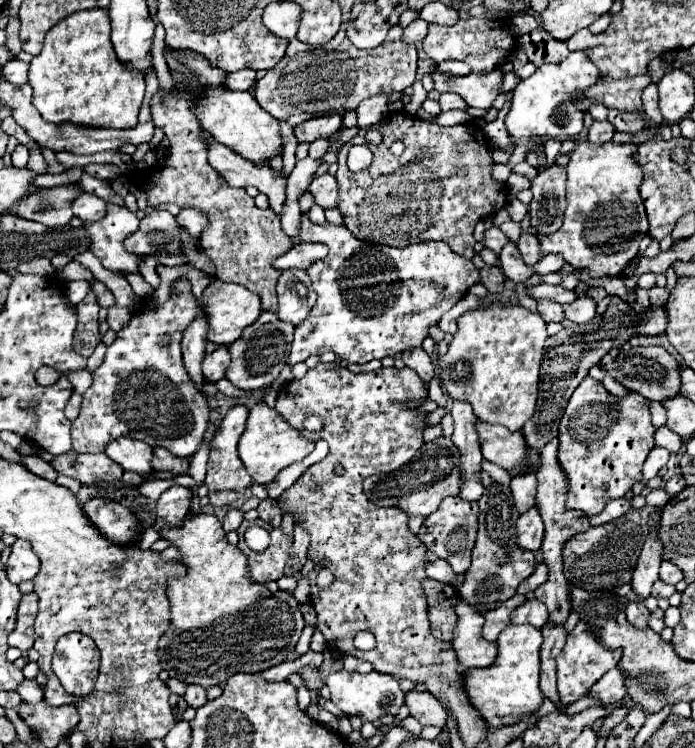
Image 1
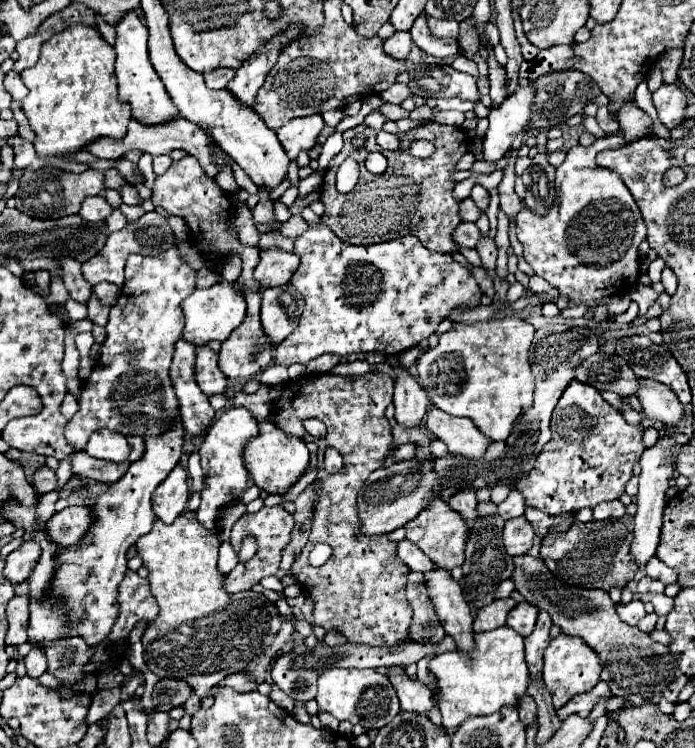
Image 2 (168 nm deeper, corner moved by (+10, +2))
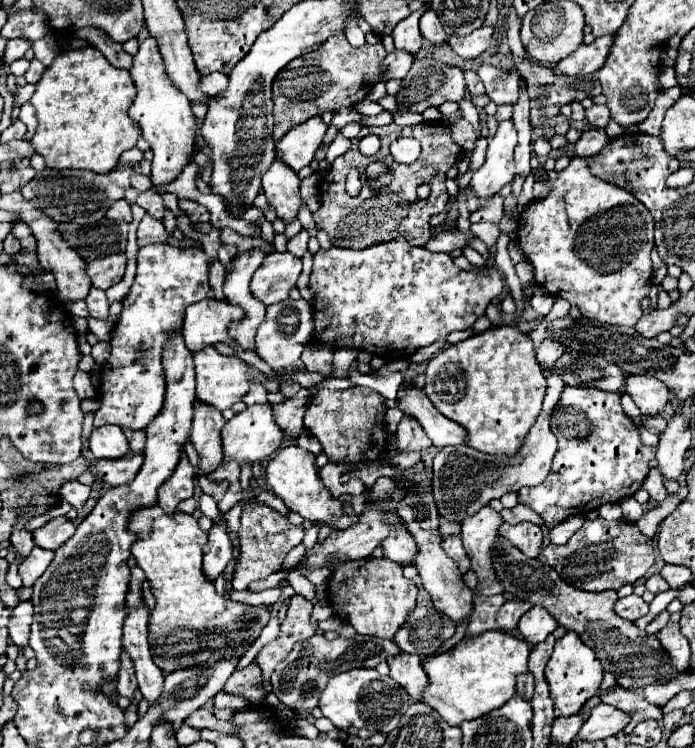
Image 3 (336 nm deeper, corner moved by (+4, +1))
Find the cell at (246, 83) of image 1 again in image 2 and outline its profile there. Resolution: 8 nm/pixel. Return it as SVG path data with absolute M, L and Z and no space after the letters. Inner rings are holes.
M214 69L214 71L204 73L206 87L210 87L210 89L224 89L232 77L234 77L232 69Z

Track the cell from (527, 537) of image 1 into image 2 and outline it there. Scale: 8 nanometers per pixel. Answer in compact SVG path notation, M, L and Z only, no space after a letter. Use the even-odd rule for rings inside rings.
M516 517L504 523L504 531L502 531L502 539L504 539L504 547L508 555L524 555L530 551L532 541L534 541L534 529L532 525L526 521L526 517Z

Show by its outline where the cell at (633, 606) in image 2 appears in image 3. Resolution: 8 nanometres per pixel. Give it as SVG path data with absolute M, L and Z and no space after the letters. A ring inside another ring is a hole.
M630 594L630 596L620 598L620 600L616 602L614 612L616 612L620 618L626 618L626 620L632 620L632 622L634 622L636 618L640 618L640 616L644 616L644 614L648 612L648 604L646 604L640 596Z

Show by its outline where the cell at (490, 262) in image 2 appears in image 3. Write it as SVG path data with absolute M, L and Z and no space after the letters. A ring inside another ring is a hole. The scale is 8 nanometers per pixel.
M472 224L470 228L472 228L472 232L488 246L488 250L496 244L496 238L498 238L498 234L500 234L498 224Z

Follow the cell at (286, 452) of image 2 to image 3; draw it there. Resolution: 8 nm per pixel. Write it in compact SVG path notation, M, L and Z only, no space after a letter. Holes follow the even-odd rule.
M290 444L290 446L282 446L276 456L272 460L268 460L266 464L266 480L272 488L272 492L284 500L284 504L298 512L302 518L312 520L312 522L320 522L320 524L330 524L332 528L348 528L350 524L354 524L358 520L358 516L354 512L344 514L342 512L342 502L334 500L330 496L330 492L324 488L324 484L320 482L318 476L318 468L316 468L316 456L312 452L302 450L298 444Z

